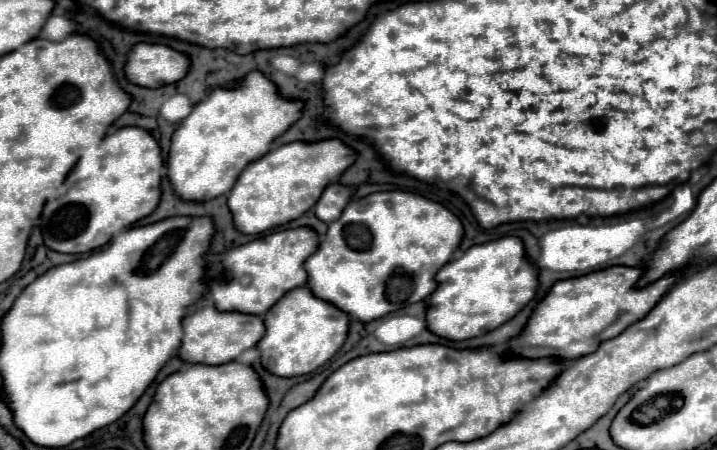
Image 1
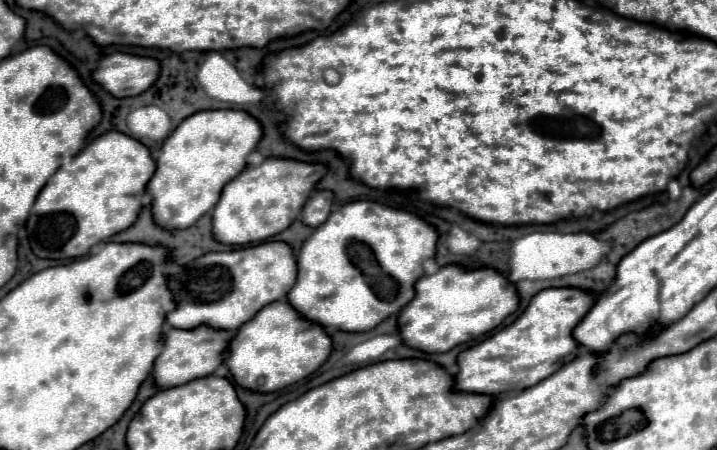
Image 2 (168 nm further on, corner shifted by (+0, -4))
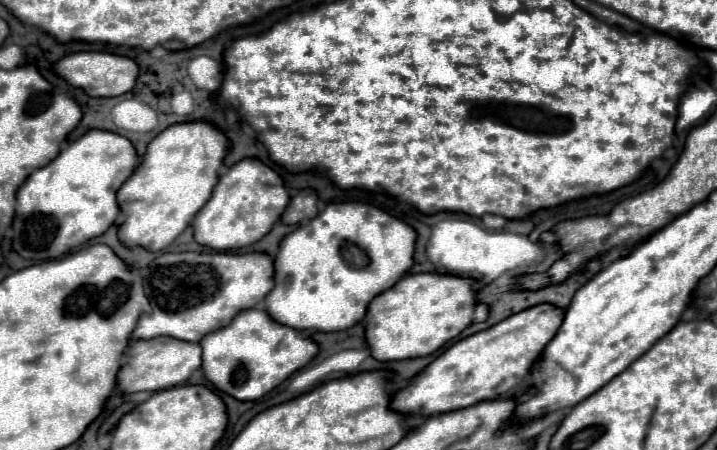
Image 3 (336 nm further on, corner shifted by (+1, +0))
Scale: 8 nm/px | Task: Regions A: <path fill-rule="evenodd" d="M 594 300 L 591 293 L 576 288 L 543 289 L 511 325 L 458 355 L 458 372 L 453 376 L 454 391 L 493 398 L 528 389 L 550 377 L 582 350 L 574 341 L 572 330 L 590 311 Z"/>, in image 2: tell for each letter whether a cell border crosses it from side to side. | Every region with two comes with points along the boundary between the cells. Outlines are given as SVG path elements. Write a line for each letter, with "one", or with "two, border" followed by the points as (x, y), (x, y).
A: one

